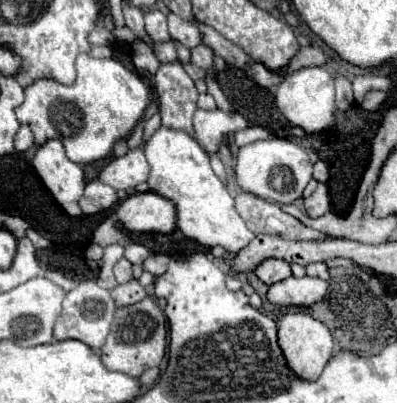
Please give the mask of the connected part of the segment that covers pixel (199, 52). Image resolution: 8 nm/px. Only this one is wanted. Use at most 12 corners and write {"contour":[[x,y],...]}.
{"contour":[[206,44],[192,48],[192,64],[214,68],[214,50]]}

